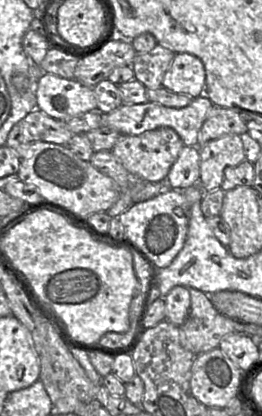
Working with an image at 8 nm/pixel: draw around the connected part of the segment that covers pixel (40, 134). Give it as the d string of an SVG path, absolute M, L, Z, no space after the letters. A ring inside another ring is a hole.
M37 108L22 119L22 126L30 142L44 141L66 146L74 135L64 121L56 120Z

